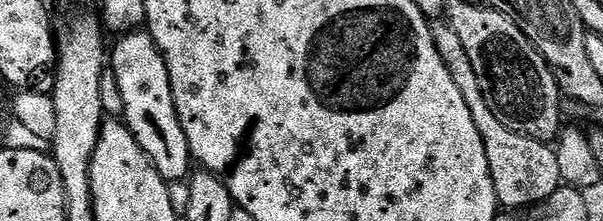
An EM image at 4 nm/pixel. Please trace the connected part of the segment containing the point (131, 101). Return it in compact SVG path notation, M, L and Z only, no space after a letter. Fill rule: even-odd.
M144 29L121 35L115 42L116 48L110 51L110 70L118 77L118 89L122 89L123 122L128 124L132 136L165 181L187 180L188 166L194 163L192 150L178 121L170 73L158 45Z

